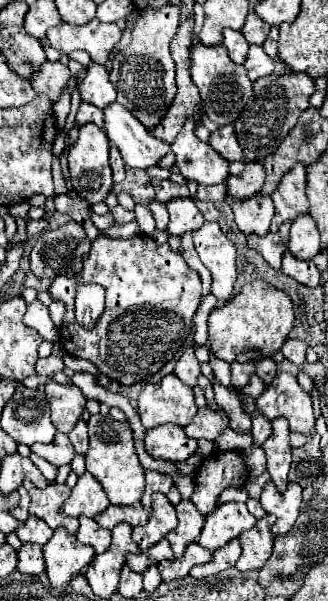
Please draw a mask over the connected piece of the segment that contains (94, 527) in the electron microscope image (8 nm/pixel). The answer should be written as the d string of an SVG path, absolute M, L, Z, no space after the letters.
M80 515L78 521L80 521L80 529L76 533L78 541L84 545L92 545L98 553L104 553L110 545L110 531L100 527L94 519L84 517L84 515Z

